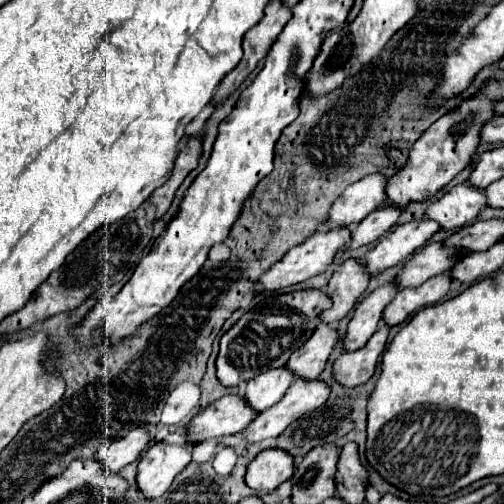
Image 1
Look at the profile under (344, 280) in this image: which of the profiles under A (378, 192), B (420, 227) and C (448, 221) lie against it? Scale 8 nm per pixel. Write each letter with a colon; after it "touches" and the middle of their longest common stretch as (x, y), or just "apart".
A: apart
B: touches (367, 267)
C: apart

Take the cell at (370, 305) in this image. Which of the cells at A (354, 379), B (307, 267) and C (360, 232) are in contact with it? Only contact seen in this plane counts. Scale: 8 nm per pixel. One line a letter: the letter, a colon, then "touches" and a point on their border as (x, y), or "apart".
A: touches (367, 340)
B: apart
C: apart

